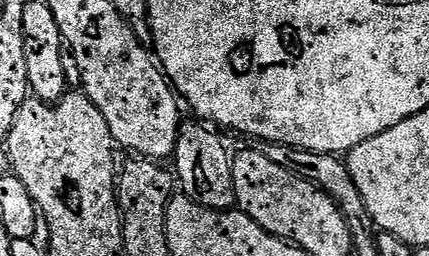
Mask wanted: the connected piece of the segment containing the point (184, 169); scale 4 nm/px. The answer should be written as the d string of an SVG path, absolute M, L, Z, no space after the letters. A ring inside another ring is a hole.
M186 123L177 135L175 161L177 160L177 172L181 175L180 191L204 208L232 209L236 205L237 195L231 152L225 149L225 144L216 136L216 131L210 130L204 123L192 123Z

